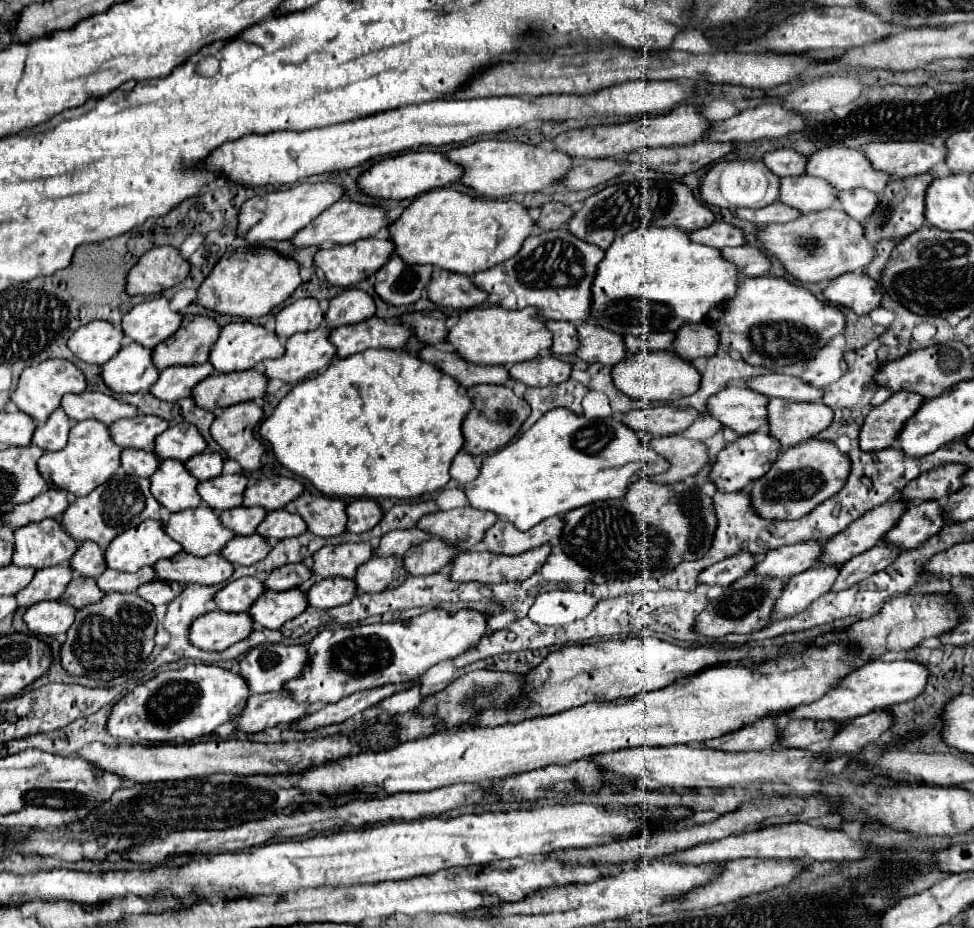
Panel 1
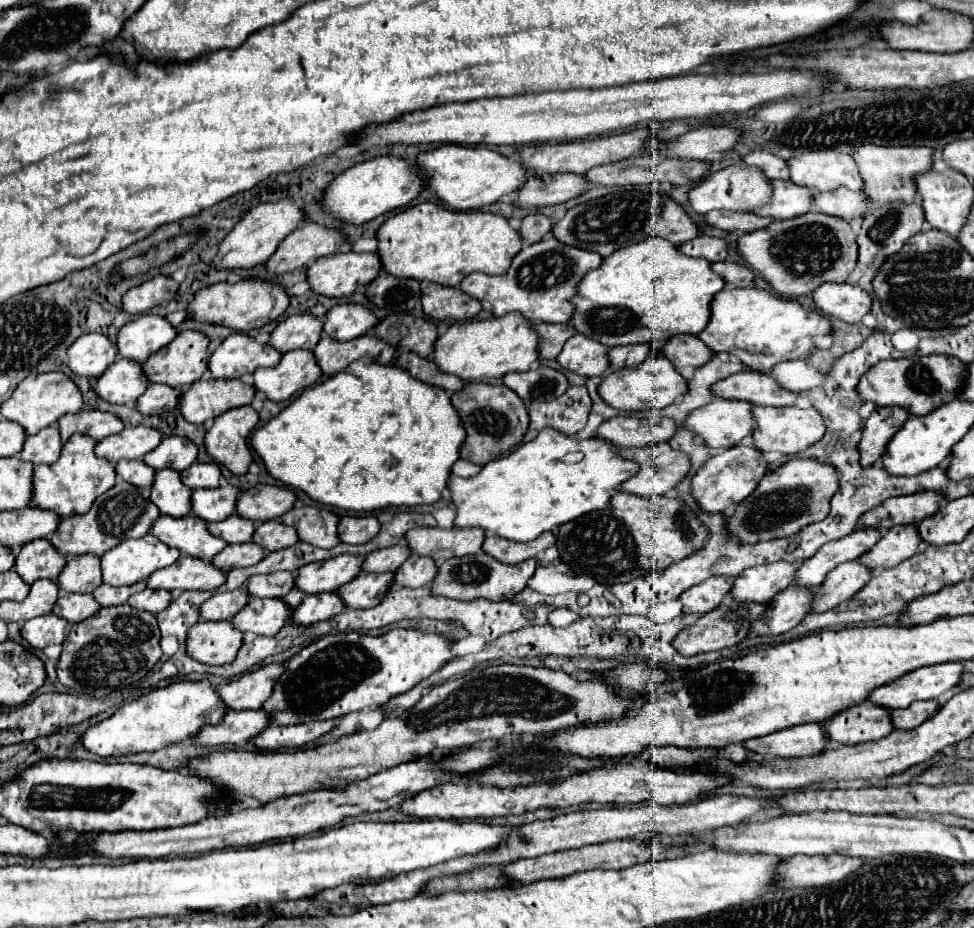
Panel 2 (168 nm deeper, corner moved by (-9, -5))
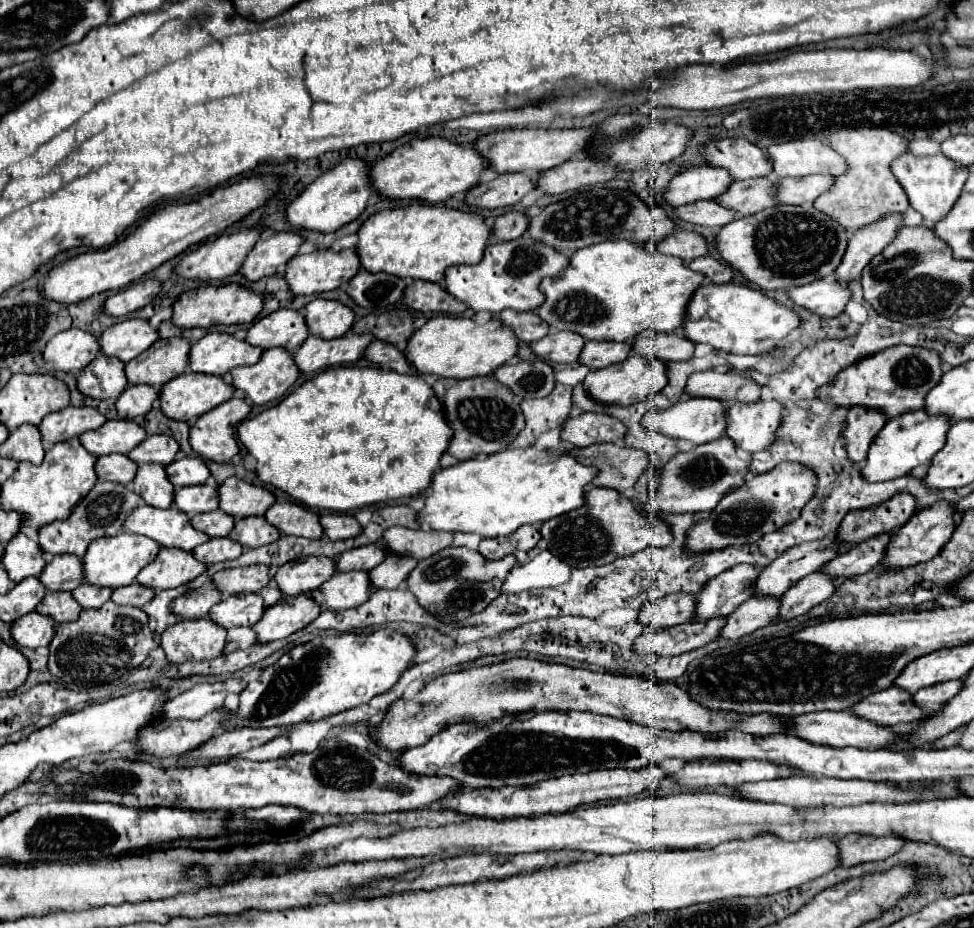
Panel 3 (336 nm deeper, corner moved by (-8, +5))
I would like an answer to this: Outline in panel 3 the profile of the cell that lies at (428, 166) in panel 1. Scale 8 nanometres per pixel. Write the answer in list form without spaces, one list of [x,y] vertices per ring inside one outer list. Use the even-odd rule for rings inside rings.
[[[361,159],[341,161],[335,169],[327,171],[325,175],[315,179],[303,191],[303,195],[299,195],[293,203],[287,205],[287,209],[285,209],[287,221],[293,227],[321,231],[321,233],[331,233],[331,231],[337,231],[339,227],[351,223],[353,219],[357,219],[363,213],[363,209],[367,207],[367,199],[375,197],[371,185],[369,185],[369,179],[367,179],[367,171],[369,171],[369,165],[363,163]]]

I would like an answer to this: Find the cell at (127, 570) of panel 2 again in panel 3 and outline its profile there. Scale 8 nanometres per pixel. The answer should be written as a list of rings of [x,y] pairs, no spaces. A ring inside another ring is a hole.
[[[117,533],[113,537],[99,537],[97,541],[91,541],[87,547],[87,553],[83,555],[83,573],[85,581],[95,587],[125,587],[131,585],[137,577],[137,573],[155,559],[155,551],[159,551],[159,545],[151,541],[149,537],[139,537],[135,533]]]

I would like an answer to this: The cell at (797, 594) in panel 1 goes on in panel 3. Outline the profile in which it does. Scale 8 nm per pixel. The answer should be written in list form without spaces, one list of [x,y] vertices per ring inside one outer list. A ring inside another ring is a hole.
[[[755,597],[747,599],[743,605],[735,609],[735,613],[727,615],[725,627],[721,629],[719,637],[739,639],[761,627],[767,627],[777,615],[777,609],[779,609],[777,597],[767,597],[767,601],[755,601]]]

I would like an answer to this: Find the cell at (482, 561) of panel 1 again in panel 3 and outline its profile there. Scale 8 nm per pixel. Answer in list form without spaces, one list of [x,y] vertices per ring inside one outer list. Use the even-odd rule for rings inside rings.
[[[445,547],[439,553],[421,559],[407,577],[407,589],[415,595],[417,603],[443,623],[465,621],[467,617],[481,613],[491,601],[501,595],[501,585],[507,573],[517,565],[515,555],[507,555],[497,561],[483,561],[477,551],[467,547]],[[467,581],[485,587],[467,587]]]

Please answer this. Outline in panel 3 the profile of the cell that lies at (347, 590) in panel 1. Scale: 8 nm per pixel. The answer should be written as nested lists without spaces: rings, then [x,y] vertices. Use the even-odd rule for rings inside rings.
[[[283,597],[279,603],[265,609],[263,617],[253,625],[255,643],[271,643],[285,639],[295,631],[307,627],[317,615],[319,605],[311,597]]]

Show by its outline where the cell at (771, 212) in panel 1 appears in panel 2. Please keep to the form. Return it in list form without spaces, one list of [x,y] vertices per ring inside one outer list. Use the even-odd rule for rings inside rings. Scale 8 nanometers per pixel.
[[[710,211],[704,215],[704,219],[718,229],[738,233],[750,233],[774,223],[772,217],[760,217],[756,213],[740,213],[740,211]]]

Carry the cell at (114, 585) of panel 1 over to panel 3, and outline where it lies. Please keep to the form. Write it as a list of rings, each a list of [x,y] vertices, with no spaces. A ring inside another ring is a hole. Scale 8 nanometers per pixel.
[[[79,585],[71,591],[73,599],[83,607],[83,609],[99,609],[105,601],[111,597],[111,589],[95,589],[95,585]]]

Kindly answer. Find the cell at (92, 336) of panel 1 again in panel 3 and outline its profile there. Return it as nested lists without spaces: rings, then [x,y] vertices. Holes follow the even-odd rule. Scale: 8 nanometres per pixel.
[[[69,329],[49,339],[43,349],[43,361],[51,363],[55,371],[75,373],[89,365],[99,353],[97,339],[81,329]]]

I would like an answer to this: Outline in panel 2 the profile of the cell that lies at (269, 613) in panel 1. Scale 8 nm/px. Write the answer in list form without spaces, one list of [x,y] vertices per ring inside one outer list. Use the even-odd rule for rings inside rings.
[[[252,597],[248,601],[248,607],[240,611],[232,619],[234,627],[242,633],[254,633],[254,635],[276,635],[290,619],[292,609],[282,599],[260,599]]]

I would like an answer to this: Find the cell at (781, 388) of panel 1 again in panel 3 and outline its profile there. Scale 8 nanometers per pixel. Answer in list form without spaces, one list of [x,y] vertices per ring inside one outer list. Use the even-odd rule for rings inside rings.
[[[731,369],[693,373],[685,385],[689,397],[705,397],[717,401],[739,401],[755,403],[761,399],[761,385],[755,385],[751,379],[735,377]]]

